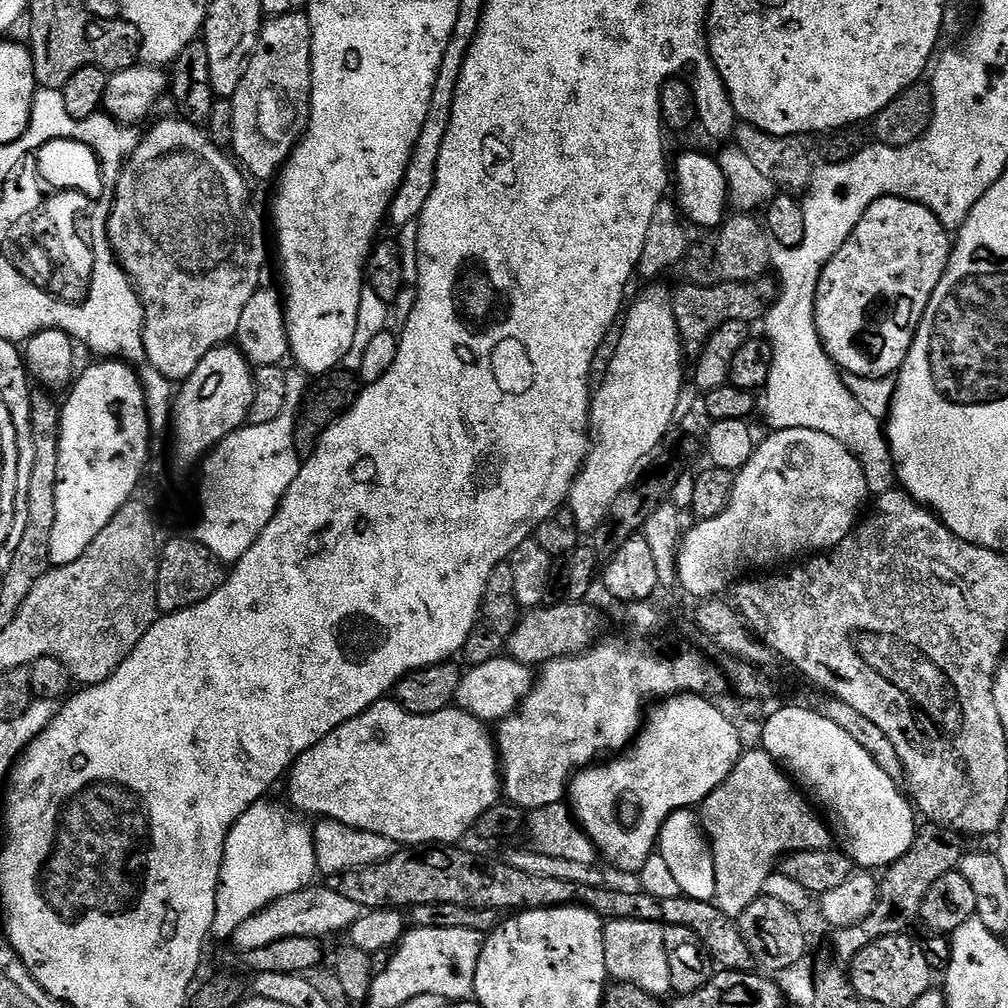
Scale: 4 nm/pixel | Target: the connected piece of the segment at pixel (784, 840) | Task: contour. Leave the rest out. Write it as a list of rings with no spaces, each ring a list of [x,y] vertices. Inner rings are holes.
[[[745,751],[741,755],[738,763],[732,768],[732,773],[702,801],[698,808],[704,835],[712,845],[712,857],[716,871],[714,903],[722,910],[722,914],[739,918],[746,910],[746,906],[750,906],[750,902],[757,900],[763,893],[766,880],[774,873],[778,862],[784,857],[794,852],[805,852],[811,848],[833,847],[833,833],[821,817],[821,821],[816,817],[815,811],[817,812],[817,809],[809,803],[805,793],[789,779],[785,769],[777,764],[769,752]]]

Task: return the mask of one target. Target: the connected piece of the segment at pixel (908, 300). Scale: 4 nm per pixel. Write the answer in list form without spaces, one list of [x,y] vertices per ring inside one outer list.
[[[883,196],[868,207],[842,250],[824,268],[816,291],[816,328],[825,351],[838,369],[870,379],[892,378],[899,373],[912,349],[930,298],[938,290],[938,282],[942,282],[942,274],[952,256],[952,245],[944,223],[929,208],[913,200]]]

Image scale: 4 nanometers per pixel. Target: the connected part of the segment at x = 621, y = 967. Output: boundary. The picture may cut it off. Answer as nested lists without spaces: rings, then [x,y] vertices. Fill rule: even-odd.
[[[609,920],[604,926],[606,970],[613,981],[633,984],[651,996],[664,998],[672,992],[670,962],[666,958],[665,925],[645,920]]]

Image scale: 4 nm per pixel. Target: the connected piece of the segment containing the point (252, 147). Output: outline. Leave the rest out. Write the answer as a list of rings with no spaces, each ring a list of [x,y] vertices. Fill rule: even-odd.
[[[303,11],[273,15],[260,29],[260,41],[245,77],[230,99],[230,105],[232,148],[237,156],[235,159],[243,165],[249,177],[268,180],[273,175],[273,179],[296,151],[296,145],[308,131],[308,118],[312,115],[312,27]]]

